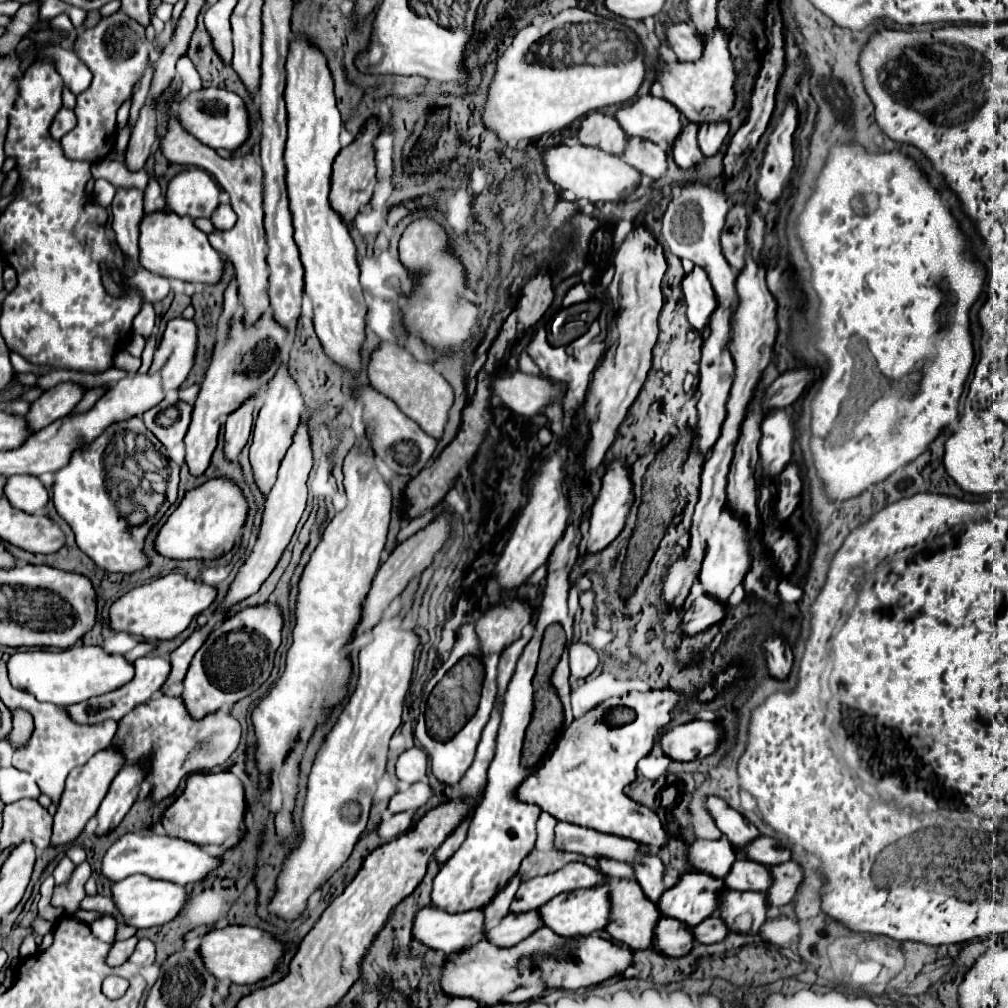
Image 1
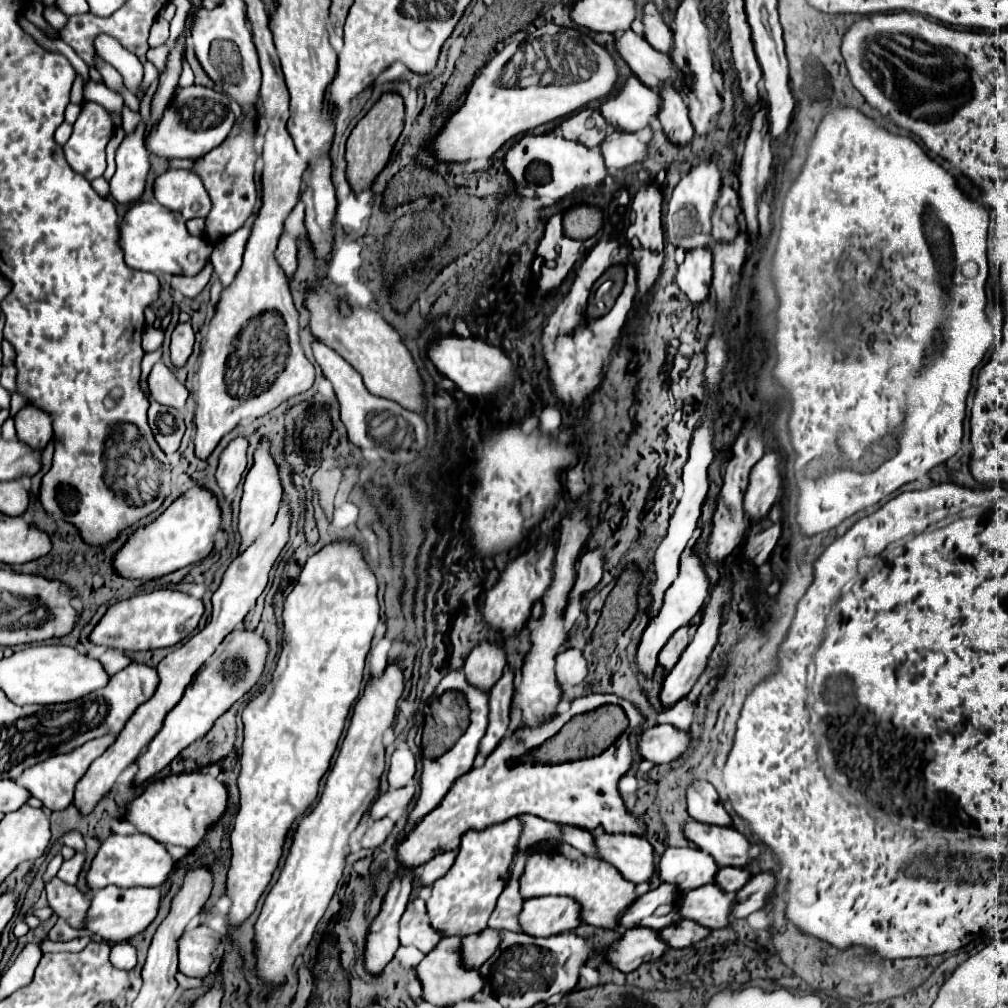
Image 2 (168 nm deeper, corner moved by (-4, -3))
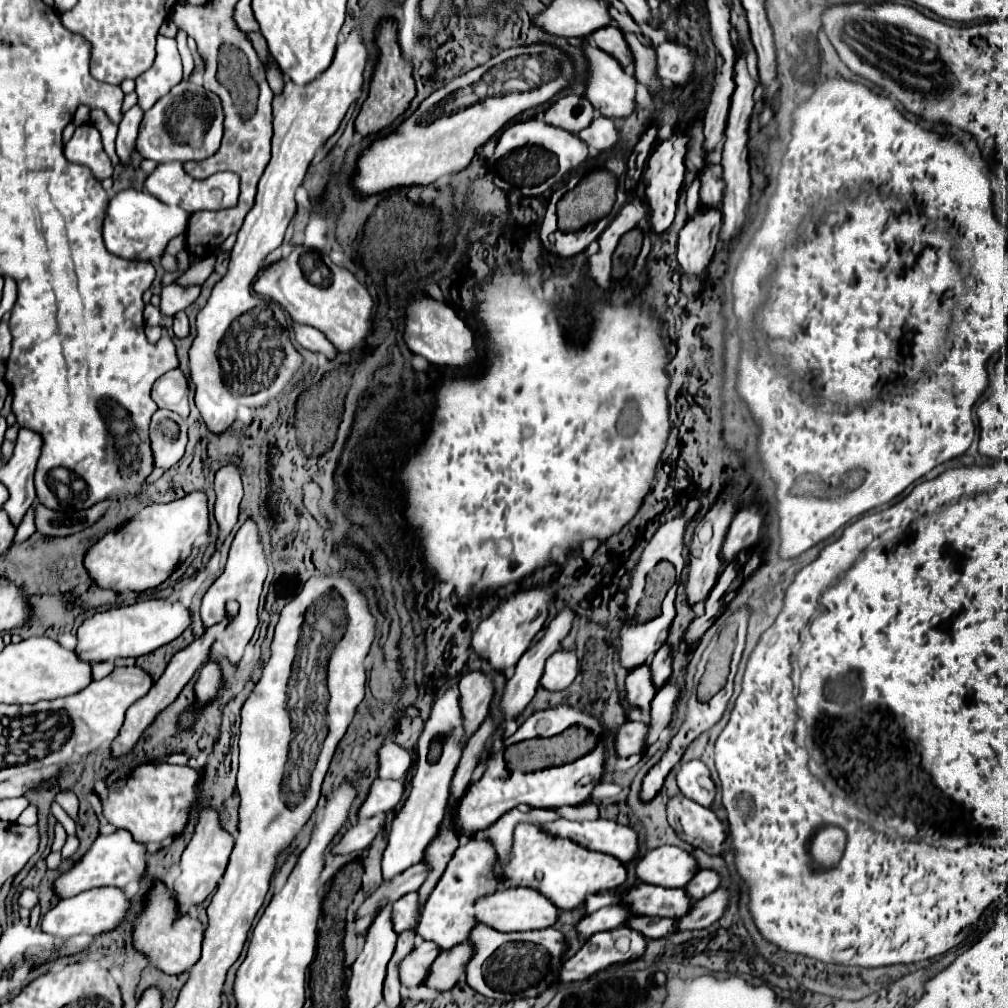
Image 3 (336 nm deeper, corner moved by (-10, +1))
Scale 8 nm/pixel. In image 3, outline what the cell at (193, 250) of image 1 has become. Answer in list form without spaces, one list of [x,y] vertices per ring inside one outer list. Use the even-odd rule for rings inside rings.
[[[125,189],[109,199],[101,233],[109,253],[123,259],[149,261],[151,257],[161,257],[165,253],[167,243],[173,237],[181,235],[181,229],[187,229],[187,219],[189,213],[181,207],[169,207],[147,191]]]

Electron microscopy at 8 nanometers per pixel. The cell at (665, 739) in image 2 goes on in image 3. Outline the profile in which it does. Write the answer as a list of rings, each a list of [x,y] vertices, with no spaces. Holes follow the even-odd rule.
[[[625,723],[615,735],[617,757],[629,757],[643,751],[643,741],[647,735],[647,723]]]

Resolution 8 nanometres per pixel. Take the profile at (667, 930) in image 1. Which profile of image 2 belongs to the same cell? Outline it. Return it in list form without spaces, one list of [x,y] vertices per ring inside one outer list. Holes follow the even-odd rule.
[[[633,927],[625,931],[625,935],[617,943],[613,943],[613,947],[607,953],[607,959],[623,973],[629,973],[637,969],[641,963],[663,957],[667,949],[669,945],[653,929]]]

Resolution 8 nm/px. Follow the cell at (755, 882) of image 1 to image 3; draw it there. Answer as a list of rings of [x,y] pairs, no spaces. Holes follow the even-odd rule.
[[[701,869],[695,873],[695,879],[691,879],[691,883],[687,883],[687,887],[683,887],[683,889],[687,891],[687,897],[701,899],[701,897],[709,895],[711,891],[715,891],[717,887],[719,887],[719,875],[715,871]]]

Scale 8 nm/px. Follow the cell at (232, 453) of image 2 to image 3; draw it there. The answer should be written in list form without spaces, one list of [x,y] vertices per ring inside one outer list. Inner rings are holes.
[[[227,465],[217,471],[215,477],[215,521],[219,525],[219,539],[217,539],[217,549],[237,523],[239,515],[239,503],[243,497],[243,485],[241,485],[241,475],[235,465]]]

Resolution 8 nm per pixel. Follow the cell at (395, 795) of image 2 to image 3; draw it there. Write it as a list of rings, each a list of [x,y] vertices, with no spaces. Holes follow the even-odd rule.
[[[403,777],[403,781],[397,781],[397,779],[385,779],[395,781],[383,781],[383,779],[375,779],[369,787],[369,793],[367,793],[367,799],[363,801],[357,817],[359,819],[367,819],[367,817],[373,817],[377,813],[385,813],[389,809],[395,809],[395,805],[401,801],[401,793],[404,791],[404,782],[406,777]]]

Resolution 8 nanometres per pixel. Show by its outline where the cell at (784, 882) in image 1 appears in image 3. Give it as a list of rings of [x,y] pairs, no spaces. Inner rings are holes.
[[[717,889],[711,895],[697,899],[691,905],[691,911],[687,911],[687,915],[677,919],[677,931],[709,927],[711,923],[715,923],[715,919],[723,915],[727,907],[727,899],[729,899],[729,893],[725,889]]]

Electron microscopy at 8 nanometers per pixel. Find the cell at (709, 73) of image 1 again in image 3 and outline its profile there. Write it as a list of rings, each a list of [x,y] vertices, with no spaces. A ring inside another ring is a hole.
[[[613,25],[601,27],[599,31],[593,31],[591,35],[587,35],[585,39],[587,39],[587,41],[595,41],[595,45],[597,45],[601,51],[609,53],[609,55],[611,55],[613,59],[617,59],[623,67],[633,61],[631,49],[627,47],[623,35],[621,35],[621,33],[617,31],[617,27],[613,27]]]

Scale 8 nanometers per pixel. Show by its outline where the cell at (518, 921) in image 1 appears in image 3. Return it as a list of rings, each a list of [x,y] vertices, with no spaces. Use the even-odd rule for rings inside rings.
[[[467,941],[459,943],[453,949],[441,951],[441,955],[437,955],[435,963],[431,965],[431,973],[427,975],[423,985],[439,991],[451,989],[457,983],[457,979],[465,973],[469,957],[471,957],[471,945]]]

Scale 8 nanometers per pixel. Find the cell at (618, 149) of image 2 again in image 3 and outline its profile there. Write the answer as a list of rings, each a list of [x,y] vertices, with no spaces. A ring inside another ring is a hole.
[[[595,117],[593,123],[591,123],[591,127],[587,127],[585,131],[579,131],[577,137],[587,143],[591,157],[597,157],[601,151],[613,149],[617,145],[619,131],[617,131],[613,119]]]

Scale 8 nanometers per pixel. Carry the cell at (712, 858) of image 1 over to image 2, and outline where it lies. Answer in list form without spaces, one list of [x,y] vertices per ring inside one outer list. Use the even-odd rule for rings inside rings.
[[[695,847],[665,849],[657,867],[661,881],[675,883],[681,891],[715,883],[717,871],[717,861],[709,853]]]

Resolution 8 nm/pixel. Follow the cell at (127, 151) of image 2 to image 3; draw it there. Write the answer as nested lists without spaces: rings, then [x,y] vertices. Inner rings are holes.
[[[133,105],[121,119],[119,123],[119,133],[117,133],[117,155],[121,161],[129,161],[131,151],[135,149],[135,139],[139,135],[139,125],[143,119],[143,111],[139,105]]]

